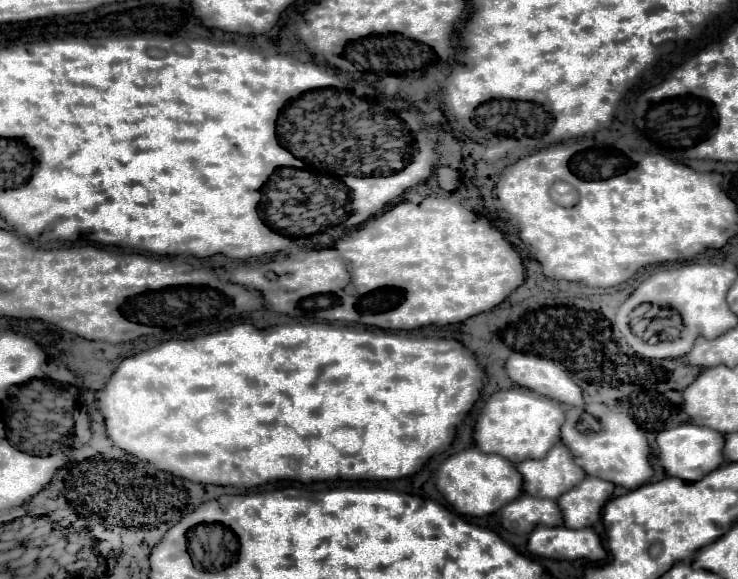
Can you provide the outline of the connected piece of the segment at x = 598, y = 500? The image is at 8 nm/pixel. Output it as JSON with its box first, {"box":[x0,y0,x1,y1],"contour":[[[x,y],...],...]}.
{"box":[557,477,615,529],"contour":[[[587,477],[575,489],[567,491],[557,499],[565,525],[573,529],[591,527],[601,519],[601,511],[609,497],[613,495],[615,485],[597,477]]]}

